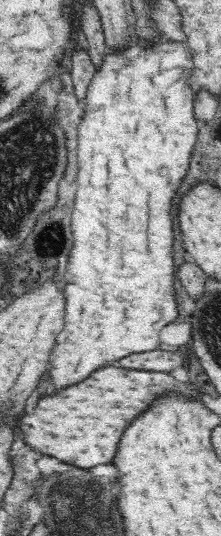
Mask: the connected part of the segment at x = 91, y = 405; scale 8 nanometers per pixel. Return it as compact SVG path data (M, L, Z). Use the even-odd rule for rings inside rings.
M104 366L92 372L92 376L88 376L80 384L40 396L36 408L30 414L24 412L18 418L16 430L34 450L46 456L54 456L72 467L91 469L100 464L112 464L124 428L142 411L154 405L150 402L156 400L156 396L164 390L180 392L186 394L186 397L194 394L200 396L194 384L182 384L167 372Z

